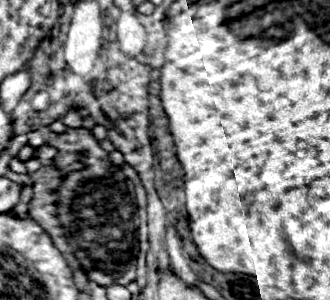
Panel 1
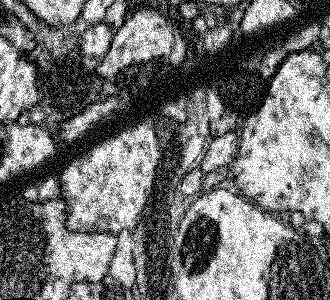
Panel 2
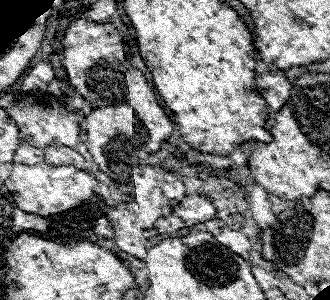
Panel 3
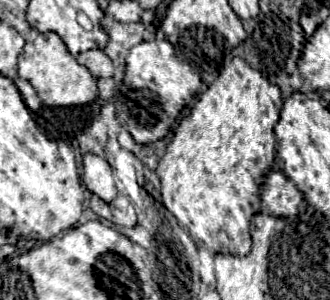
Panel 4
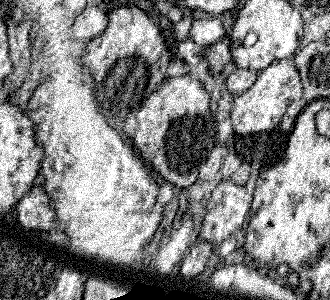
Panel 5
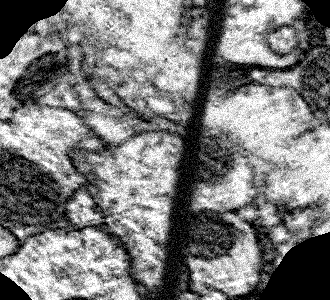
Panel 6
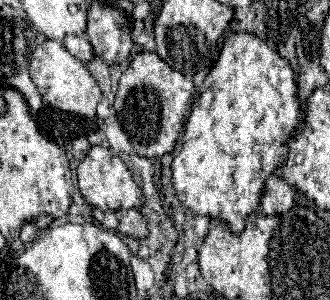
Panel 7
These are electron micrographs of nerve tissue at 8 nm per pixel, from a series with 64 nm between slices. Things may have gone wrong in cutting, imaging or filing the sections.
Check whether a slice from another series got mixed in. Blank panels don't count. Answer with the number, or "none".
1

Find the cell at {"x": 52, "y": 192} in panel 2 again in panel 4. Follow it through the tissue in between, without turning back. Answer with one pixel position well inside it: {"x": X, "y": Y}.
{"x": 282, "y": 200}

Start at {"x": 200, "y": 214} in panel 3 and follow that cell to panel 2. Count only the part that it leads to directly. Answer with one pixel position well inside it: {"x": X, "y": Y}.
{"x": 192, "y": 181}

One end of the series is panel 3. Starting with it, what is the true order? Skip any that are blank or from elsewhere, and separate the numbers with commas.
3, 7, 6, 5, 4, 2

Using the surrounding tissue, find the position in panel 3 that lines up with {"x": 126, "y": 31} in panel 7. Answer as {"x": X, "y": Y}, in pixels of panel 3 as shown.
{"x": 57, "y": 108}

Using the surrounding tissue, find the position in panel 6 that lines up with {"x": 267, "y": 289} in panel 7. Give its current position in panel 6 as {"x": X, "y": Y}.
{"x": 2, "y": 144}

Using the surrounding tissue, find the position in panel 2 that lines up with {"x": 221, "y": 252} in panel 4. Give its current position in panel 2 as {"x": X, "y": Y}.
{"x": 107, "y": 228}

